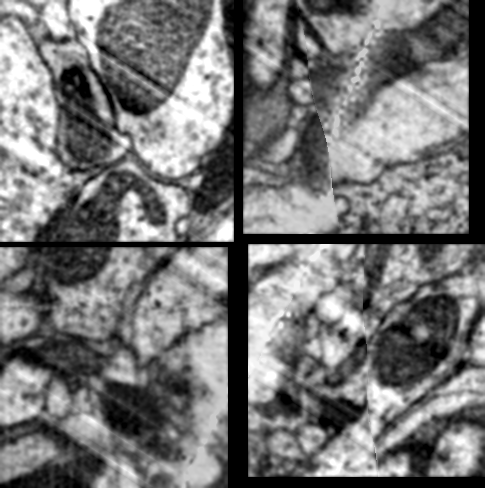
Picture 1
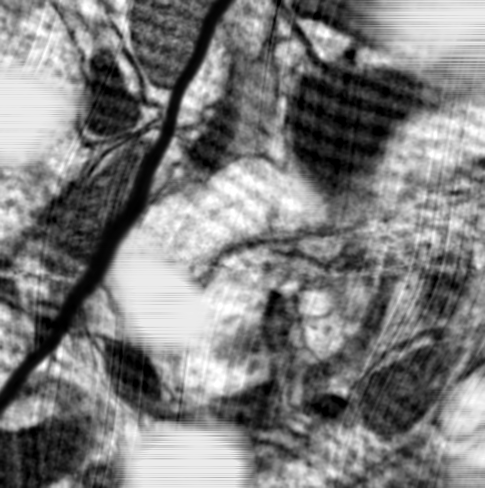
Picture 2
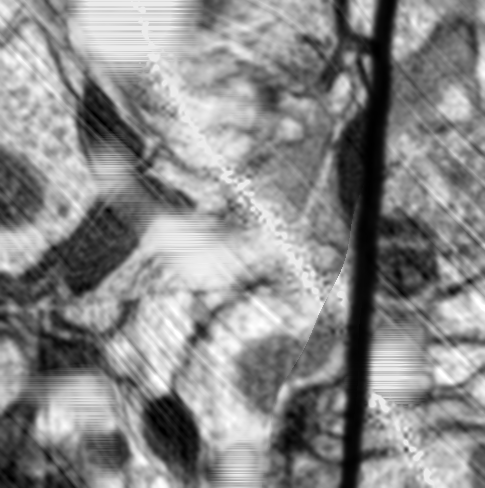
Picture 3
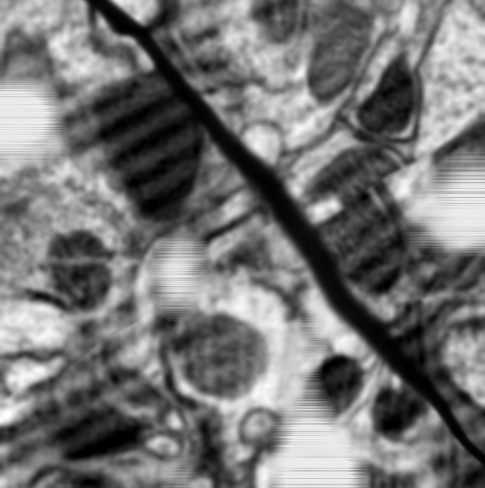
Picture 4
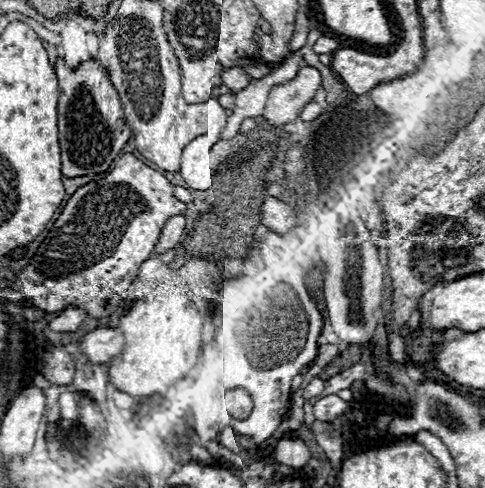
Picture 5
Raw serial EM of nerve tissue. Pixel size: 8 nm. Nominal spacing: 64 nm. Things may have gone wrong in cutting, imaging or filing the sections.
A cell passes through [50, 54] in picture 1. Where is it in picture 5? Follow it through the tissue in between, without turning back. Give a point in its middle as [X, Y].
[90, 122]

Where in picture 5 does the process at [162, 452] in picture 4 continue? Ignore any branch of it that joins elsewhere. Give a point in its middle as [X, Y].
[326, 410]

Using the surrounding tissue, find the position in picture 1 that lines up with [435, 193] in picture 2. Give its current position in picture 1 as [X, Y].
[409, 165]

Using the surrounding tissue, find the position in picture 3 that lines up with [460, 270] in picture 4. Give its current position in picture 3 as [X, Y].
[4, 288]

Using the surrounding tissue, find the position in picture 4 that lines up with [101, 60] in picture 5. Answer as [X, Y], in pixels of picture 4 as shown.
[377, 48]

